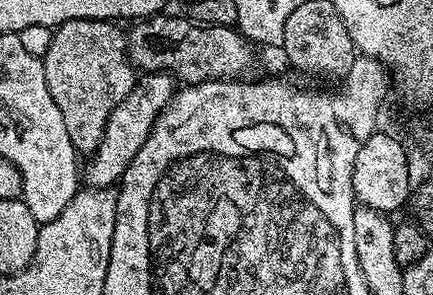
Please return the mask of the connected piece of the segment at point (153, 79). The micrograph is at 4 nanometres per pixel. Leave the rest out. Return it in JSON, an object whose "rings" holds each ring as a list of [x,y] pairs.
{"rings":[[[144,73],[136,85],[114,107],[110,119],[106,123],[106,131],[102,135],[102,143],[82,165],[82,181],[90,189],[110,189],[124,177],[124,172],[134,163],[134,155],[142,151],[142,143],[146,143],[148,133],[160,118],[160,112],[172,101],[174,78],[171,73]]]}

